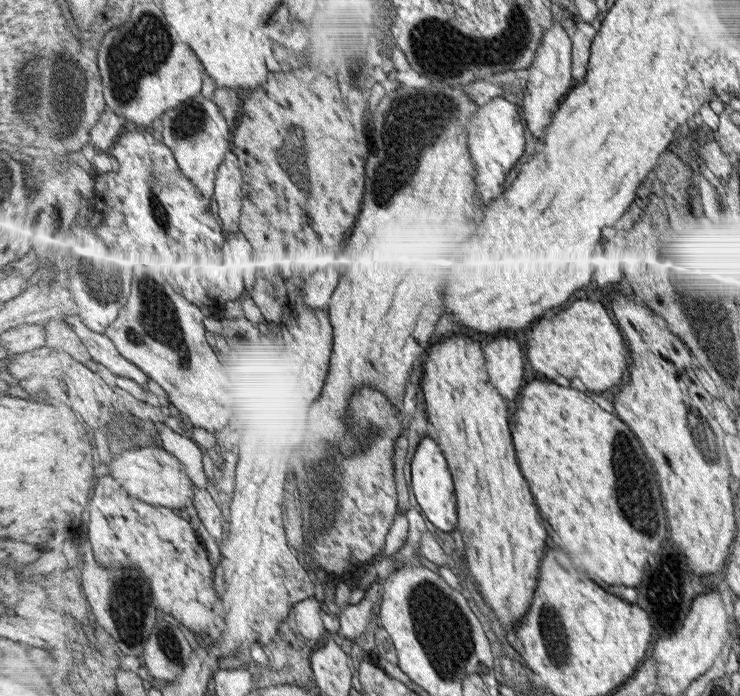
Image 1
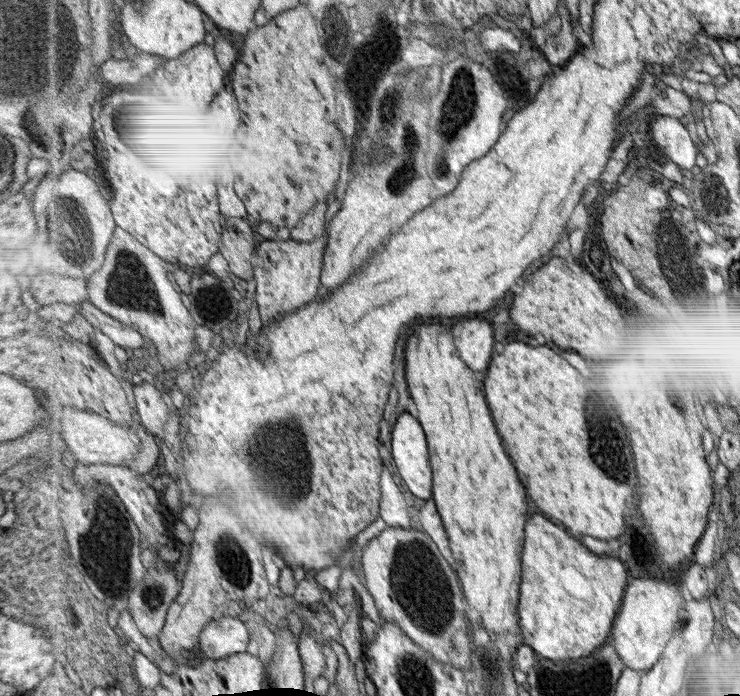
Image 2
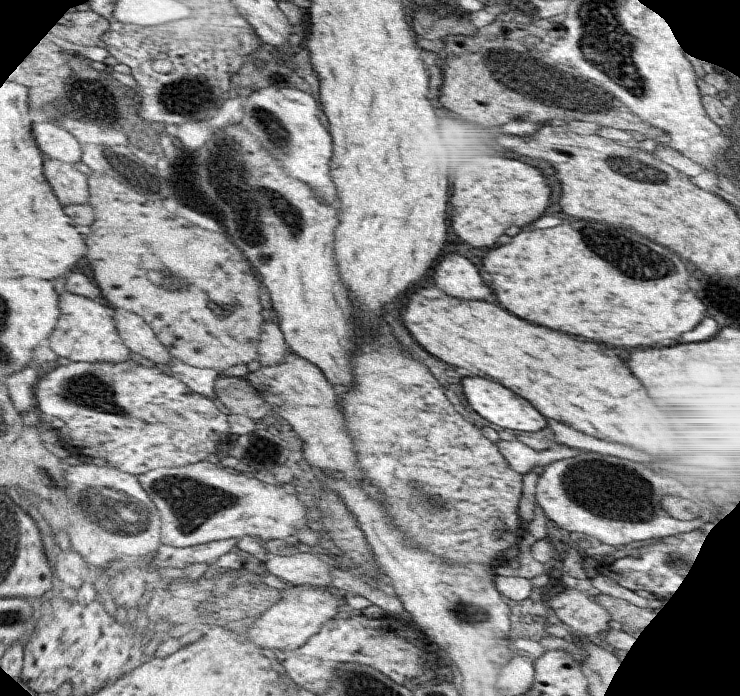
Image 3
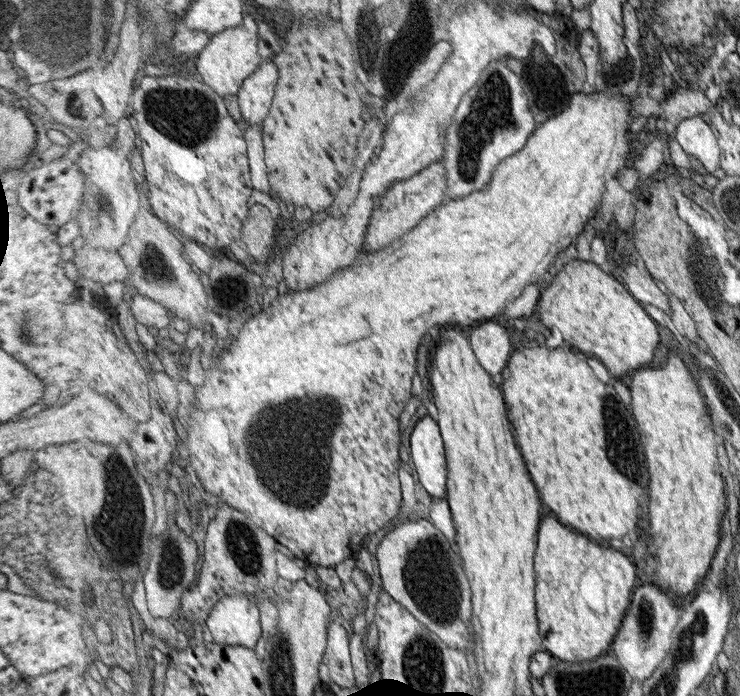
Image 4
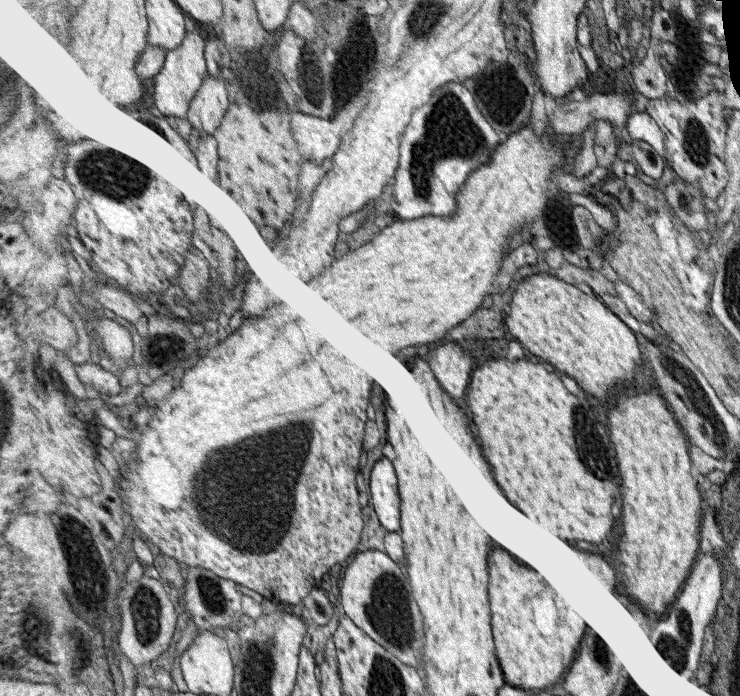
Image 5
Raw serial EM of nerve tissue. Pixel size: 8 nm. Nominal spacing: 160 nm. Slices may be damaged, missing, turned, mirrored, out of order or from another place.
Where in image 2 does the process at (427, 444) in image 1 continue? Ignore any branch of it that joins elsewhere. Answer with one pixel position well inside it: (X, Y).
(410, 448)

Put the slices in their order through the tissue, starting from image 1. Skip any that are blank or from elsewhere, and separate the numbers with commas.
1, 3, 2, 4, 5

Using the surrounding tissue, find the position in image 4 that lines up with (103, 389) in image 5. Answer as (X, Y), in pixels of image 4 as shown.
(159, 316)

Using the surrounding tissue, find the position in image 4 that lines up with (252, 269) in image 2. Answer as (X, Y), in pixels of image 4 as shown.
(286, 265)

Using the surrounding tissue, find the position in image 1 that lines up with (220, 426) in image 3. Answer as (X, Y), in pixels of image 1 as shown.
(222, 286)

